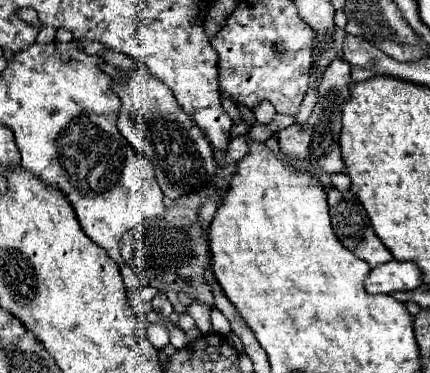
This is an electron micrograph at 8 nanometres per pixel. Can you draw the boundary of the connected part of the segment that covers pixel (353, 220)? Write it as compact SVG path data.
M332 188L328 192L328 206L338 240L358 258L368 262L372 268L394 258L392 252L374 234L364 206L352 192L338 192Z

